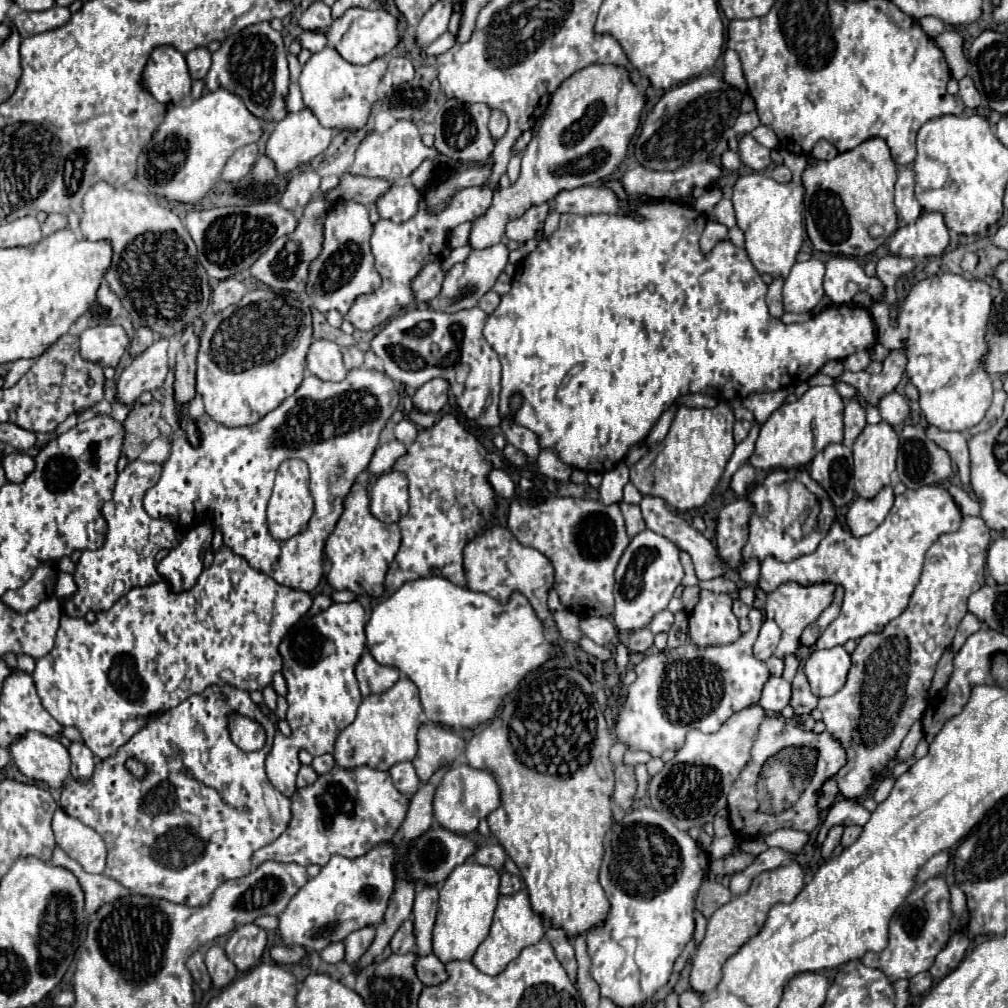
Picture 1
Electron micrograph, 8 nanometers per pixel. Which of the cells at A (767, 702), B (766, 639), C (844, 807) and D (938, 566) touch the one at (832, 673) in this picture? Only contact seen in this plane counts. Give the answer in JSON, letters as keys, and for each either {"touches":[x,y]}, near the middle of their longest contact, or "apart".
{"A":"apart","B":"apart","C":"apart","D":{"touches":[844,682]}}

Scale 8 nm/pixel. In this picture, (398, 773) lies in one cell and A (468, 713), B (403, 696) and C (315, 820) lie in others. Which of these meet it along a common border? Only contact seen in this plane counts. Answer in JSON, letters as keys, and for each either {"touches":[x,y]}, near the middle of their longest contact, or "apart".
{"A":"apart","B":{"touches":[398,762]},"C":{"touches":[396,787]}}

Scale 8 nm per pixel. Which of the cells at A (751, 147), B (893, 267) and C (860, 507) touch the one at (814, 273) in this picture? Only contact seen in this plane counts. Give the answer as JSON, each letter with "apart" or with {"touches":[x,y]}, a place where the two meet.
{"A":"apart","B":"apart","C":"apart"}

